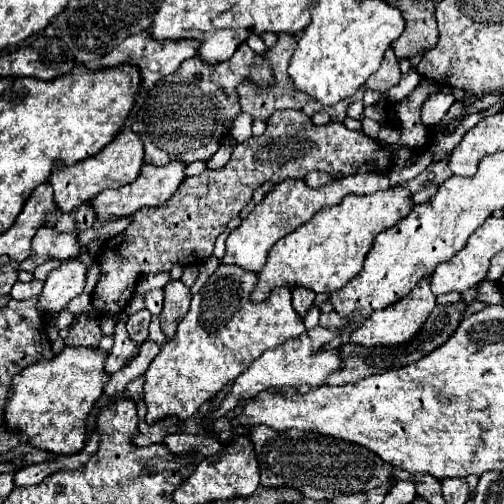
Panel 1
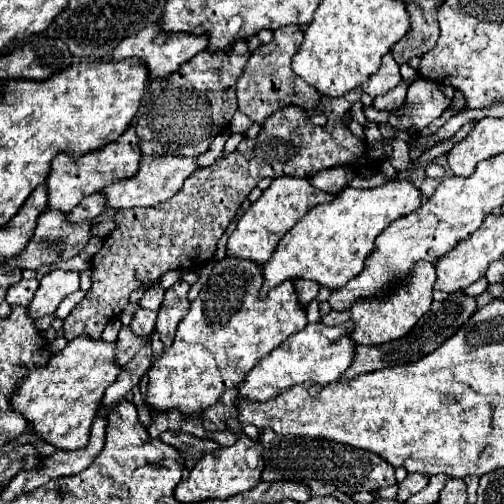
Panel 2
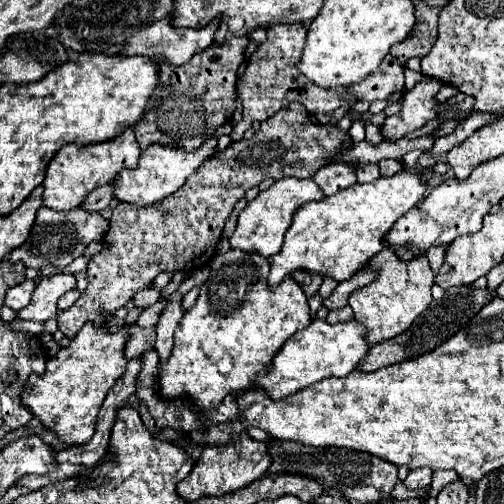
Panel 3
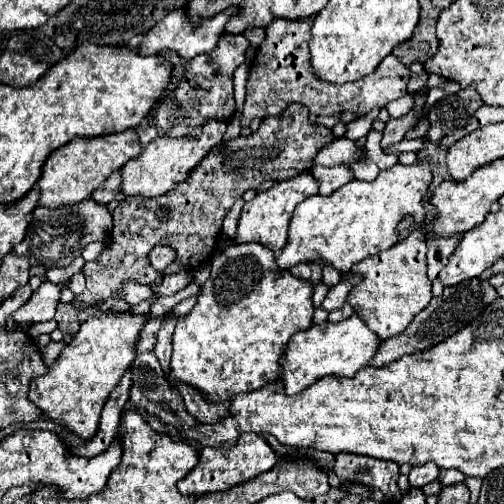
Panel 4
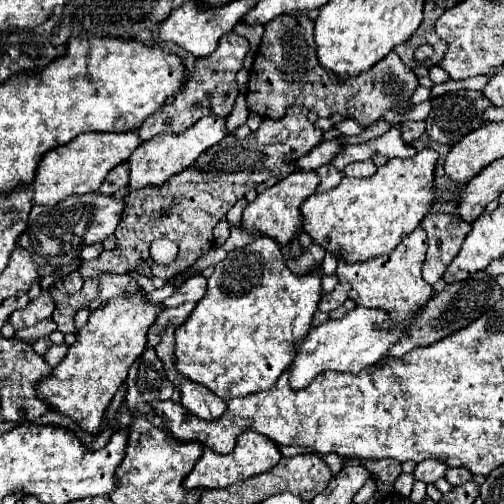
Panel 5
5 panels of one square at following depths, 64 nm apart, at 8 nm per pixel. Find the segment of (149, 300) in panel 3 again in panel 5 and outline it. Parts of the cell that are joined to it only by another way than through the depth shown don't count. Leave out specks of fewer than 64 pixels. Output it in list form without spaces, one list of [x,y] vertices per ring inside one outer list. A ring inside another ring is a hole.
[[[104,274],[100,280],[100,298],[116,298],[116,296],[128,296],[134,292],[142,292],[142,286],[138,280],[130,274],[116,276],[116,274]]]

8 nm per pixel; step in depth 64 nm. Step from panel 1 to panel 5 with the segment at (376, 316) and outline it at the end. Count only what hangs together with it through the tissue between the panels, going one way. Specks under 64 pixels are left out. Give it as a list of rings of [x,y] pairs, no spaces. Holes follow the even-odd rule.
[[[418,226],[412,234],[404,236],[402,242],[388,254],[380,254],[376,258],[356,264],[346,264],[340,260],[338,280],[352,284],[350,300],[354,300],[358,306],[384,310],[390,314],[394,322],[406,322],[432,298],[432,286],[422,278],[424,254],[426,254],[426,232],[422,226]]]

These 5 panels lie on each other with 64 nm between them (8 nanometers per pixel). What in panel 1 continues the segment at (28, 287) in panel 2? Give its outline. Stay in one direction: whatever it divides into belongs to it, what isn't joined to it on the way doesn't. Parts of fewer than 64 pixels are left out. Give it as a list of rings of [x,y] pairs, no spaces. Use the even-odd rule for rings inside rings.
[[[32,280],[32,282],[26,282],[26,284],[16,282],[10,296],[14,300],[30,300],[30,298],[38,296],[42,292],[42,288],[44,288],[44,282],[38,282],[38,280]]]

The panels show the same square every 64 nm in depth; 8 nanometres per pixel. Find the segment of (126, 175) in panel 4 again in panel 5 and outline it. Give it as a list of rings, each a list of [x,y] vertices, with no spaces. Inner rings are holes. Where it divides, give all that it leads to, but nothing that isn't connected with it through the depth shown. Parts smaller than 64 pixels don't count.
[[[206,116],[204,120],[198,120],[192,128],[188,128],[182,134],[158,134],[148,142],[142,142],[136,152],[132,152],[128,166],[130,166],[130,190],[146,188],[146,186],[162,186],[170,180],[170,176],[180,174],[188,166],[192,166],[202,152],[206,152],[210,146],[218,144],[226,136],[226,120],[220,116]]]

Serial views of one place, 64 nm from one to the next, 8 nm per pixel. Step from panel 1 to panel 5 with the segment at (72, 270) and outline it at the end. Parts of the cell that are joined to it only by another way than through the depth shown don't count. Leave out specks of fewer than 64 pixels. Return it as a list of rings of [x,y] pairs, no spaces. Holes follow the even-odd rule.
[[[44,290],[36,300],[30,300],[26,308],[22,310],[16,310],[12,316],[10,316],[10,324],[20,330],[20,328],[26,328],[26,326],[34,326],[36,322],[44,320],[44,318],[50,318],[52,312],[56,308],[56,302],[52,300],[50,296],[50,290]]]

